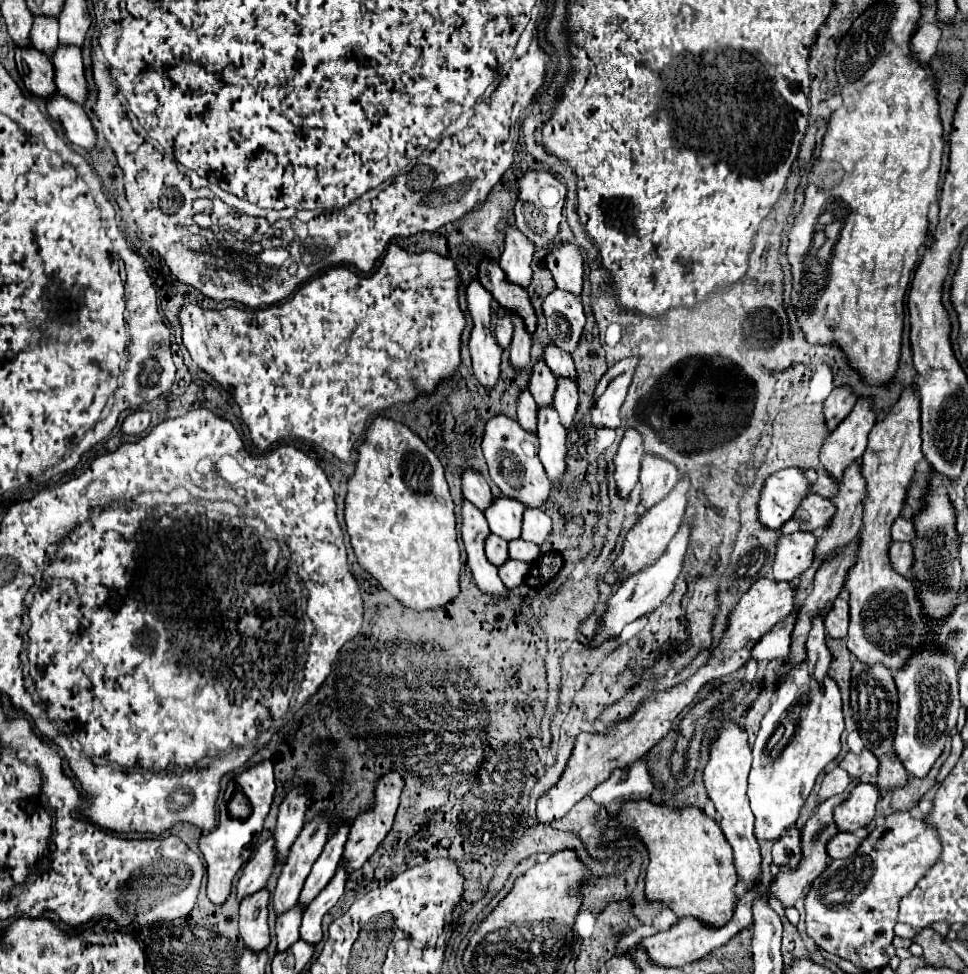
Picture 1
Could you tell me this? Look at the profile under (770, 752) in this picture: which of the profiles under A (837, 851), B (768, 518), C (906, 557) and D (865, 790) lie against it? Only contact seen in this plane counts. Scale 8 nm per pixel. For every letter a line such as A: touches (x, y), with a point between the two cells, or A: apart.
A: apart
B: apart
C: apart
D: apart

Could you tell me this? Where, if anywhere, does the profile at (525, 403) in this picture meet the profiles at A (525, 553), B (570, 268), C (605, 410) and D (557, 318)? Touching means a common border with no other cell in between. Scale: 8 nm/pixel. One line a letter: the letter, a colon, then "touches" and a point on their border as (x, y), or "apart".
A: apart
B: apart
C: apart
D: apart

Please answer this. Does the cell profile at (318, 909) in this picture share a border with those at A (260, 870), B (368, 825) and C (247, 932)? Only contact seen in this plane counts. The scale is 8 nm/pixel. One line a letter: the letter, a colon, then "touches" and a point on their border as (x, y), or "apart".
A: apart
B: touches (346, 866)
C: apart

